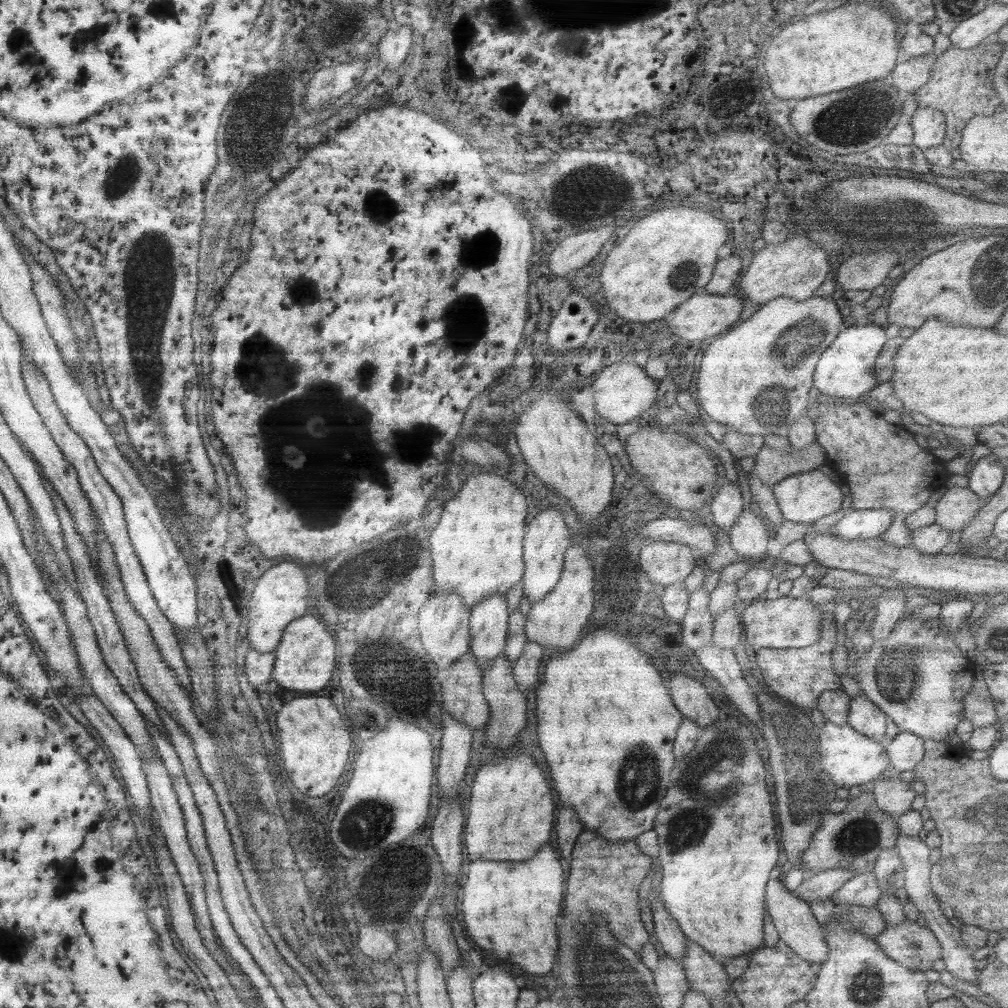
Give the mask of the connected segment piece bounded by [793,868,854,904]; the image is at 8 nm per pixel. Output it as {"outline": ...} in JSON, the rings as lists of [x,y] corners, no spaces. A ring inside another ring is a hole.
{"outline":[[[831,868],[829,870],[817,872],[811,877],[806,877],[803,882],[795,888],[793,894],[803,899],[807,904],[810,900],[830,899],[832,895],[845,883],[849,878],[854,876],[851,870],[843,868]]]}

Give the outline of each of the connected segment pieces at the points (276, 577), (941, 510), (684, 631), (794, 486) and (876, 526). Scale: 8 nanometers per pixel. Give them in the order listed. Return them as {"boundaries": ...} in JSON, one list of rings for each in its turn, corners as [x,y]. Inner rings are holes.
{"boundaries":[[[[281,562],[277,566],[267,568],[265,574],[257,580],[251,592],[251,600],[248,601],[245,634],[250,648],[260,653],[271,652],[277,646],[279,636],[282,635],[287,623],[305,614],[307,608],[305,596],[307,596],[307,582],[299,566],[291,562]]],[[[945,486],[934,507],[933,524],[955,532],[965,528],[978,512],[981,499],[967,487]]],[[[703,584],[688,594],[687,608],[679,623],[681,640],[689,650],[694,651],[710,644],[712,618],[707,604],[709,604],[709,595]]],[[[816,469],[777,481],[771,487],[771,492],[775,497],[780,516],[797,527],[802,524],[811,525],[819,518],[839,511],[841,499],[844,497],[844,493],[841,493],[841,486],[837,486],[823,472]]],[[[851,510],[830,529],[837,539],[869,539],[879,537],[891,525],[892,513],[879,510]]]]}

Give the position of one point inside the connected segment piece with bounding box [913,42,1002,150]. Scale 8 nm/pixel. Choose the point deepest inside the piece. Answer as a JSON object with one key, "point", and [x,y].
{"point":[959,85]}

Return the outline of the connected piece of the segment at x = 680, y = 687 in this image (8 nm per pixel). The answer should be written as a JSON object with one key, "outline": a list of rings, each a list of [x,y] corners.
{"outline":[[[683,674],[669,678],[668,693],[682,718],[691,719],[702,729],[717,721],[717,708],[705,689],[705,681],[695,681]]]}

